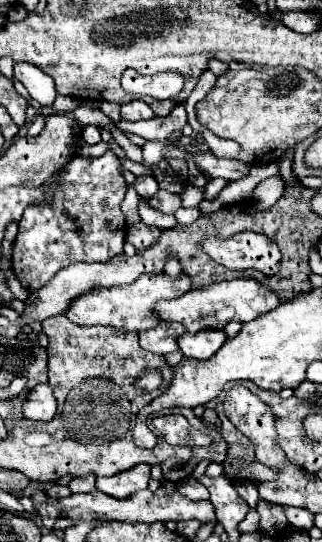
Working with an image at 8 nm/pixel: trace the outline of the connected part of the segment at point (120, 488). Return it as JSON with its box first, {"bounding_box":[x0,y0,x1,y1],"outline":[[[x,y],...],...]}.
{"bounding_box":[96,464,150,500],"outline":[[[138,464],[130,468],[130,472],[120,472],[118,476],[110,476],[110,478],[96,478],[96,488],[112,498],[124,500],[136,494],[138,490],[146,488],[148,480],[150,480],[150,466]]]}

